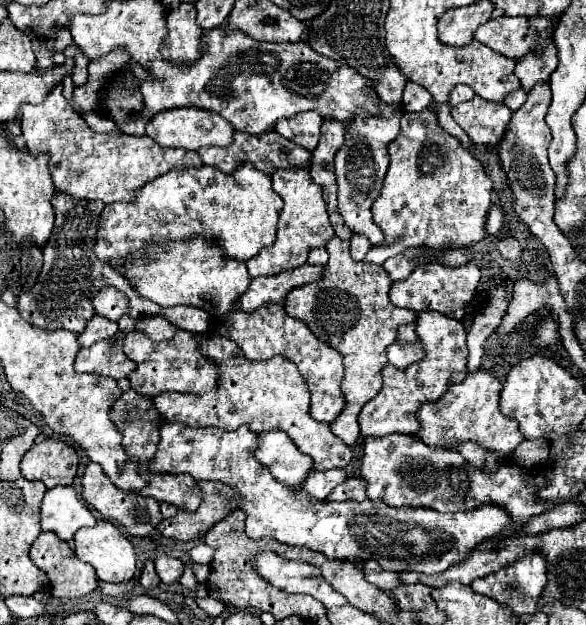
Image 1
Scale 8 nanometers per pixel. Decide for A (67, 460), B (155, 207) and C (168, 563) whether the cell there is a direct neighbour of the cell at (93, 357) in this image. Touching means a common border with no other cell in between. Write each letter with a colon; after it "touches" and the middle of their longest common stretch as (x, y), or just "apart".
A: apart
B: apart
C: apart

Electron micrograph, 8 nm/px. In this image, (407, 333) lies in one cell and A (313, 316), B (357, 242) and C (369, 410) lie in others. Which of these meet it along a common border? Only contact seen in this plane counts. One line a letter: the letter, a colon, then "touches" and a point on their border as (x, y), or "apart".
A: touches (395, 339)
B: apart
C: touches (422, 352)

